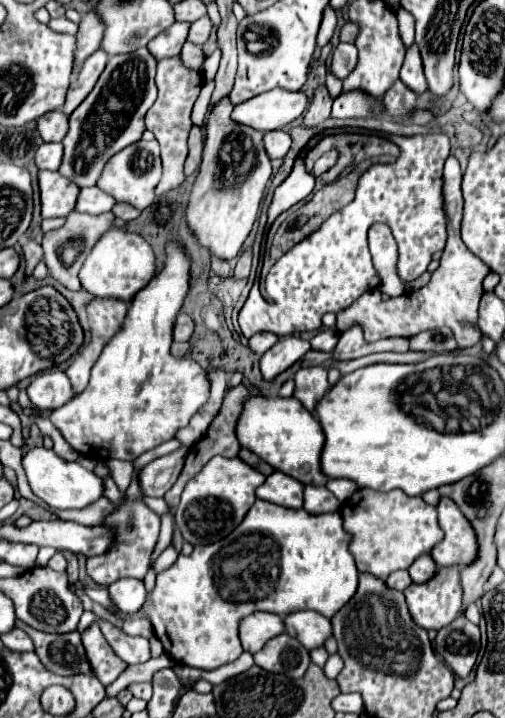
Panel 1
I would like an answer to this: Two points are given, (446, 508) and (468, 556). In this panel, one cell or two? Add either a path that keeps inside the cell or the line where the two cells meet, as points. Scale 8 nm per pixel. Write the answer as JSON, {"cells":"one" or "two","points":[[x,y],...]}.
{"cells":"one","points":[[467,531]]}

